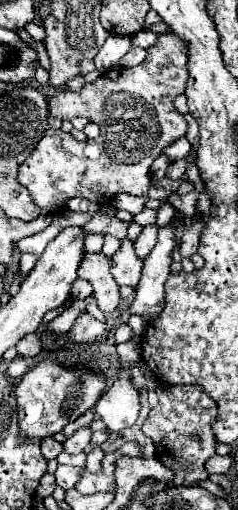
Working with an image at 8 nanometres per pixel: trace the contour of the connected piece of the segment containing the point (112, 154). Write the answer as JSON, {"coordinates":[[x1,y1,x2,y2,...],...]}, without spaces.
{"coordinates":[[168,31,166,35,158,35,156,43,148,49,146,59,136,67,114,67,96,83,88,83,82,91,58,89,50,101,48,109,50,115,56,119,72,119,72,117,86,117,92,123,100,125,100,137,94,141,76,141,70,133,62,133,60,129,48,129,30,157,20,165,18,183,28,189,30,197,40,209,48,213,58,213,66,207,66,201,72,197,84,197,94,203,104,203,114,199,120,193,146,197,150,187,150,165,152,161,176,139,186,135,186,121,176,111,174,99,184,93,188,81,188,45,176,33]]}

